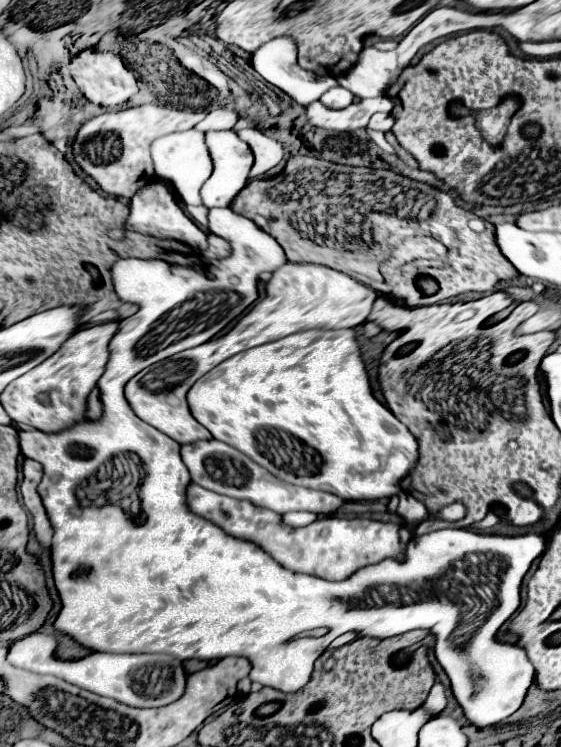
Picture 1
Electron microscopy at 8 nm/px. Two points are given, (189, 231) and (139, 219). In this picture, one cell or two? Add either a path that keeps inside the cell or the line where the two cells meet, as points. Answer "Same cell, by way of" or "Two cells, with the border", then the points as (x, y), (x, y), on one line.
Same cell, by way of (164, 224)

